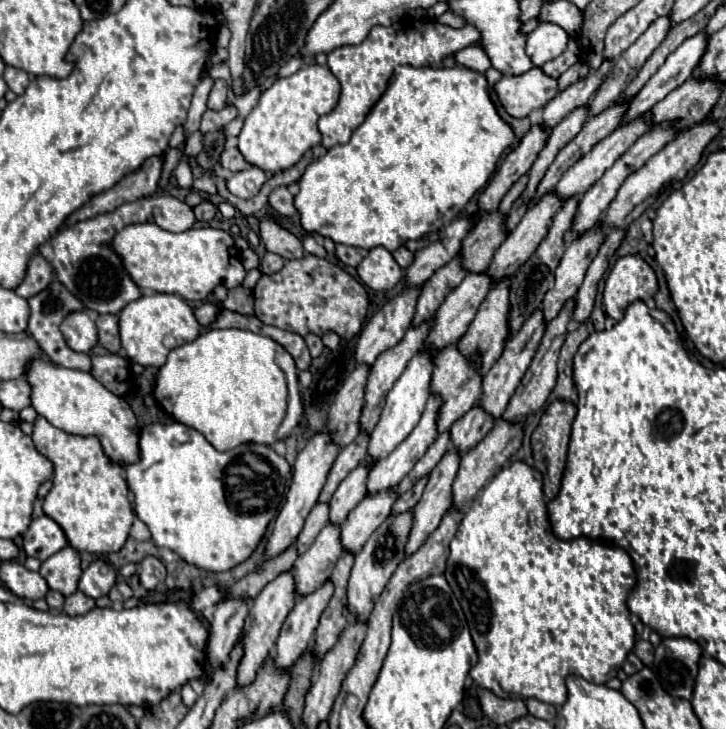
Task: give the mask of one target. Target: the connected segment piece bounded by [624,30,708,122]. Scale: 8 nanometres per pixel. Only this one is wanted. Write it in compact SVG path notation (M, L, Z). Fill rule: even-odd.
M702 30L690 38L686 38L660 66L660 70L644 84L644 88L634 96L630 112L626 114L624 122L634 120L636 116L650 110L658 100L668 96L678 84L686 82L694 68L700 64L708 44L708 34Z

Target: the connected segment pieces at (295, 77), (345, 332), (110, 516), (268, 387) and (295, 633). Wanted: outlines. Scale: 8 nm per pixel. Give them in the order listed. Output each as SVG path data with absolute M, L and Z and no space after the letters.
M310 64L288 78L276 80L246 116L244 128L238 134L238 150L250 164L266 172L294 166L306 150L320 144L320 132L316 128L318 118L320 114L328 114L338 104L338 98L340 82L328 66Z
M306 254L302 260L286 260L280 272L264 274L256 282L252 294L254 314L260 322L300 336L308 332L318 336L336 332L340 338L348 340L360 332L368 310L366 288L338 264L312 254Z
M38 416L34 420L34 432L32 432L34 446L40 454L44 454L52 464L54 464L54 480L48 496L44 498L44 514L50 516L54 522L62 526L66 532L66 538L70 546L74 546L78 552L90 552L90 554L110 554L118 552L130 532L130 526L134 522L134 510L128 500L128 486L126 480L122 478L122 466L112 464L98 442L96 436L74 436L68 432L62 432L60 428L54 428L44 416Z
M208 330L202 332L194 342L174 348L168 354L166 364L158 370L154 398L178 422L204 434L204 438L220 452L246 442L272 446L274 442L290 436L290 432L302 420L298 370L292 356L272 338L254 334L250 330Z
M326 580L318 590L298 596L296 606L290 610L278 642L276 642L276 666L278 668L290 668L298 656L308 648L310 640L314 638L314 630L318 628L320 614L324 612L330 596L334 592L334 586L330 580Z

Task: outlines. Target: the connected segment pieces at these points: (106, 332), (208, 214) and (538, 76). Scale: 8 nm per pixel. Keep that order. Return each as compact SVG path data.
M102 314L96 318L98 328L98 344L112 354L120 352L120 336L118 336L118 316Z
M204 200L198 206L194 206L194 214L196 214L198 222L210 222L216 214L216 206L210 200Z
M534 66L518 76L502 76L496 84L498 98L510 116L522 118L532 110L546 106L558 94L556 78L542 72Z

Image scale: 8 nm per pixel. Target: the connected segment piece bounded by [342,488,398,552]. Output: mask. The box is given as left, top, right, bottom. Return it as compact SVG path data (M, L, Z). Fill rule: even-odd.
M390 488L386 492L368 494L362 502L358 502L350 516L342 522L344 550L358 552L362 544L366 544L370 534L388 518L396 498L398 498L396 488Z

